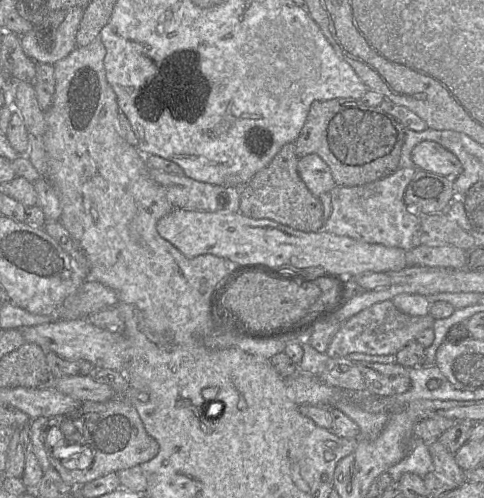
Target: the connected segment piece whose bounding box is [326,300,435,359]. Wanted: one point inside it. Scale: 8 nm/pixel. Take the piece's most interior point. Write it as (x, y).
(381, 329)

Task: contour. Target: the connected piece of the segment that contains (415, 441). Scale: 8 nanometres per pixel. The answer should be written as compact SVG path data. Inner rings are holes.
M413 435L410 452L400 462L391 466L387 472L394 481L399 481L404 473L410 472L424 477L432 470L433 464L428 443Z

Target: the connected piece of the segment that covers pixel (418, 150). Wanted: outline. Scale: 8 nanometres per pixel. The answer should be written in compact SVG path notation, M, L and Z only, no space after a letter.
M431 140L419 142L411 152L416 168L448 178L457 177L462 171L459 159L449 150Z

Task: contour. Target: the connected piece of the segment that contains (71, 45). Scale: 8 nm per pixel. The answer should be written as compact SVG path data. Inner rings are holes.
M71 7L48 14L31 31L20 36L24 53L38 63L55 64L76 47L76 33L85 7Z

